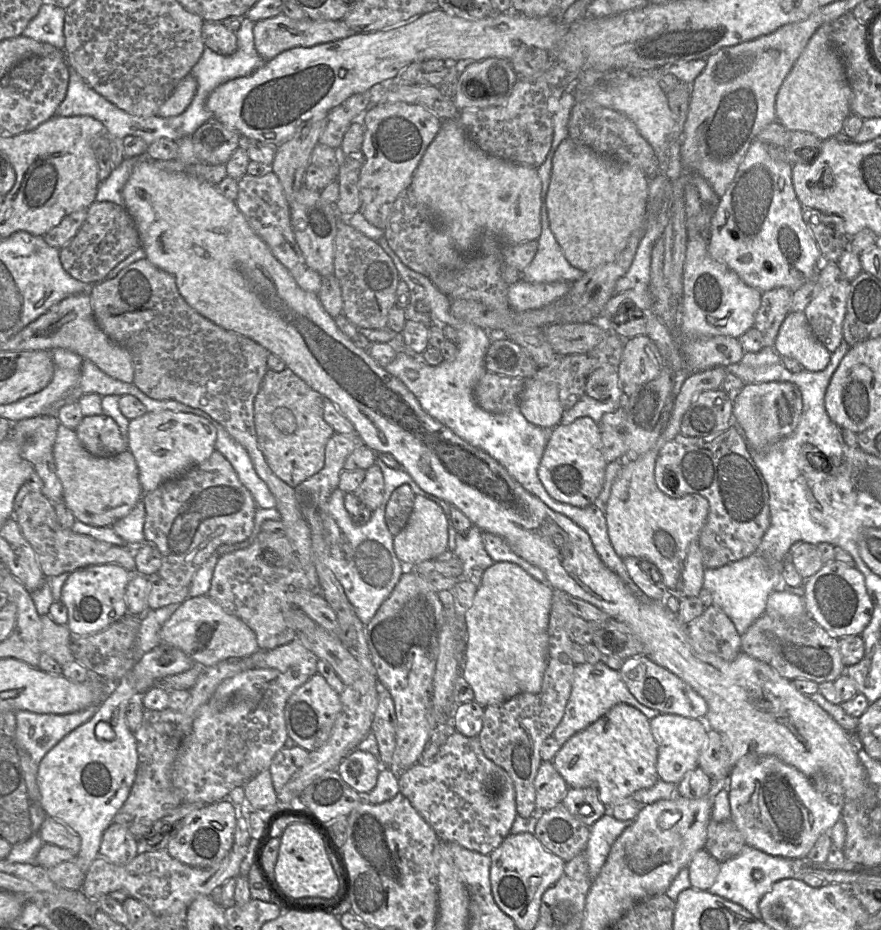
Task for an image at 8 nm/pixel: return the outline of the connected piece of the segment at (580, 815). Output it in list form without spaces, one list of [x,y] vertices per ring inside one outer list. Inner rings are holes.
[[[569,787],[561,804],[584,825],[591,827],[606,812],[595,787]]]

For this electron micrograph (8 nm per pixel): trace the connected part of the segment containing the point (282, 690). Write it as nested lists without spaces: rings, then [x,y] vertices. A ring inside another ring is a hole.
[[[308,657],[298,664],[290,667],[287,671],[279,671],[277,669],[260,668],[248,669],[224,680],[215,690],[211,698],[201,706],[193,721],[192,731],[186,738],[181,747],[181,751],[174,764],[171,779],[173,785],[182,793],[183,803],[202,803],[204,805],[218,802],[228,798],[229,793],[236,787],[243,787],[247,782],[257,776],[260,772],[268,770],[275,754],[284,747],[288,734],[285,725],[284,709],[290,695],[302,684],[304,684],[311,676],[317,673],[316,657]]]

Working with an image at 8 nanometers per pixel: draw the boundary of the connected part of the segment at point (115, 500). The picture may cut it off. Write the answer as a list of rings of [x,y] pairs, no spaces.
[[[60,424],[53,456],[63,487],[63,500],[80,522],[96,527],[112,526],[127,516],[143,498],[138,467],[129,450],[108,458],[96,457],[84,448],[75,430]]]

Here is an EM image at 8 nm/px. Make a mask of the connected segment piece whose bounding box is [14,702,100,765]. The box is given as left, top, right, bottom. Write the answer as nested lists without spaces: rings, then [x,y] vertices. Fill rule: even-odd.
[[[97,702],[83,710],[66,714],[16,711],[14,743],[17,750],[29,753],[32,760],[38,765],[45,754],[59,741],[88,721],[95,714],[99,705],[100,703]]]

